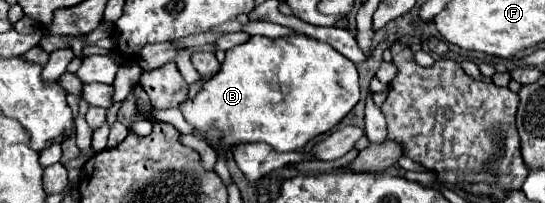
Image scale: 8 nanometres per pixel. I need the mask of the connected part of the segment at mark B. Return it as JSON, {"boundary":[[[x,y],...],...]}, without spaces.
{"boundary":[[[293,34],[277,40],[265,36],[251,36],[251,42],[227,50],[221,70],[205,82],[205,86],[195,98],[187,98],[179,108],[193,128],[203,132],[221,132],[221,142],[229,150],[245,142],[263,142],[277,152],[293,152],[301,150],[313,138],[333,130],[357,102],[359,72],[355,64],[329,44],[323,44],[305,34]]]}

